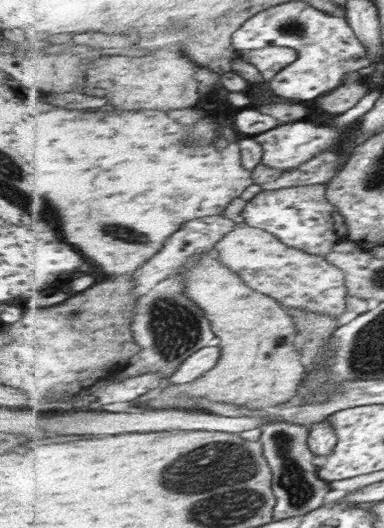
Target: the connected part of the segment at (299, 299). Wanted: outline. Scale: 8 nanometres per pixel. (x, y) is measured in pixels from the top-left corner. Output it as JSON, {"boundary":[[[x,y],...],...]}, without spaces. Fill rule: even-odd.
{"boundary":[[[248,224],[244,227],[236,227],[229,232],[215,248],[224,266],[240,274],[243,281],[254,290],[278,299],[286,308],[304,309],[315,313],[334,315],[336,318],[346,312],[346,292],[348,290],[346,289],[345,271],[331,263],[326,256],[310,254],[305,250],[287,246],[271,232],[254,228]]]}

